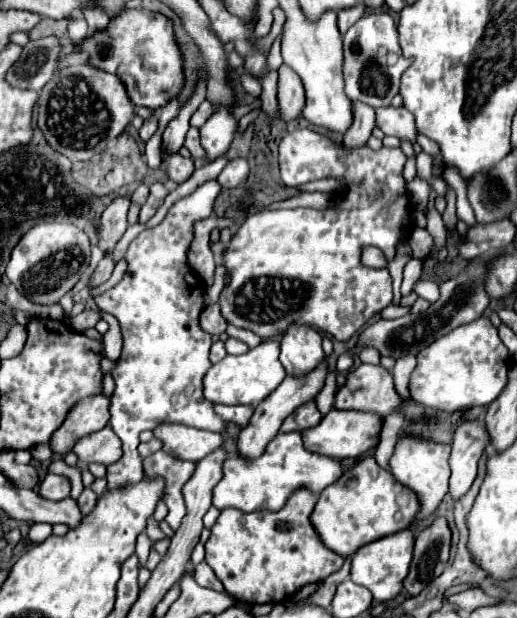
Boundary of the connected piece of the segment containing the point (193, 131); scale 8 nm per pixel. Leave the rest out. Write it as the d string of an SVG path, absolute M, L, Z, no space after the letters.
M190 126L190 130L186 132L184 146L190 150L192 158L204 158L204 150L200 150L200 134L198 134L198 128Z

